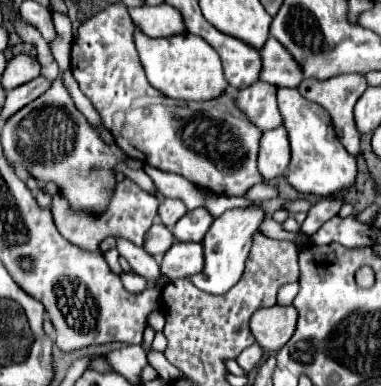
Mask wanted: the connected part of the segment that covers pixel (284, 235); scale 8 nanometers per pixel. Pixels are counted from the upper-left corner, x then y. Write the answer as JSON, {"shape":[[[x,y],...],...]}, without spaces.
{"shape":[[[270,216],[264,218],[264,222],[260,224],[260,232],[268,238],[276,238],[276,240],[292,240],[294,242],[294,232],[286,232],[278,222],[274,222]]]}

